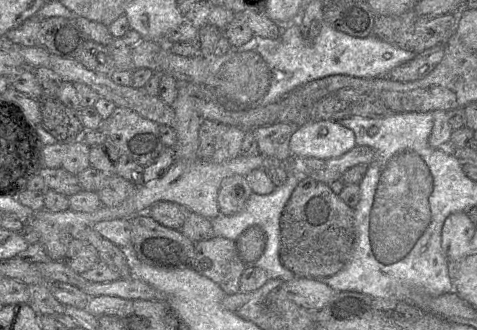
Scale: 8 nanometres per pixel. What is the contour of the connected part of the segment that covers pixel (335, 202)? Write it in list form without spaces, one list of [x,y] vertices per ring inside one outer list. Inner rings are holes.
[[[301,178],[280,218],[281,263],[300,278],[329,278],[348,264],[354,242],[354,210],[331,190],[329,184]]]

